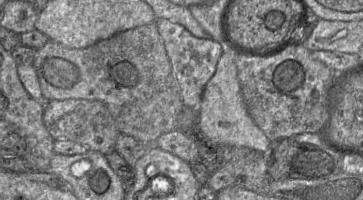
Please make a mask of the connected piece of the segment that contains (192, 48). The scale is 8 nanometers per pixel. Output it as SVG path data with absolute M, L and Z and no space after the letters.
M156 18L155 23L163 40L172 68L172 75L179 86L183 105L194 111L199 111L204 87L214 75L218 60L224 52L225 46L220 41L213 40L212 38L197 38L184 26L172 23L167 19Z

